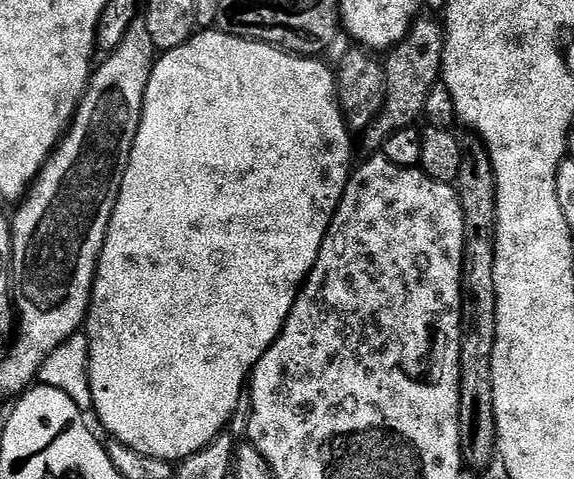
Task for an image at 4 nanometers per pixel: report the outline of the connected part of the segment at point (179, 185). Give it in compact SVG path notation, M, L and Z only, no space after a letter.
M202 30L190 37L188 42L184 42L176 50L161 53L155 59L154 68L150 71L150 81L148 90L144 94L144 106L142 107L142 117L138 133L134 139L134 145L130 151L130 159L126 161L122 169L122 183L118 186L118 198L114 202L114 213L110 219L110 228L106 231L106 241L102 247L102 256L98 259L98 273L94 276L94 293L90 295L90 310L84 321L84 333L90 341L89 353L89 376L91 386L91 398L93 400L93 411L98 412L98 420L111 433L113 439L119 440L127 448L134 448L138 452L143 452L149 456L155 456L161 460L171 462L181 462L193 452L198 452L205 448L210 441L215 440L223 431L222 428L230 420L230 415L238 408L238 399L243 399L244 389L260 362L260 358L271 348L274 340L286 324L288 314L292 310L294 300L298 297L299 291L306 282L314 268L316 258L320 254L320 246L326 237L328 226L332 222L335 210L338 209L340 198L344 194L347 184L350 183L352 163L350 164L350 135L351 129L348 127L347 117L342 111L342 105L338 99L338 85L335 73L323 61L318 58L307 58L296 56L293 52L284 52L280 48L273 48L270 44L256 42L255 40L245 40L239 36L233 36L227 32L217 30Z

